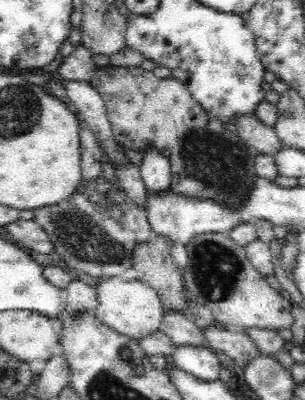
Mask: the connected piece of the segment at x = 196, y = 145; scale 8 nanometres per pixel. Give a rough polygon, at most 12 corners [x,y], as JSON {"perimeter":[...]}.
{"perimeter":[[103,66],[115,140],[171,162],[171,190],[229,210],[257,150],[177,78]]}

